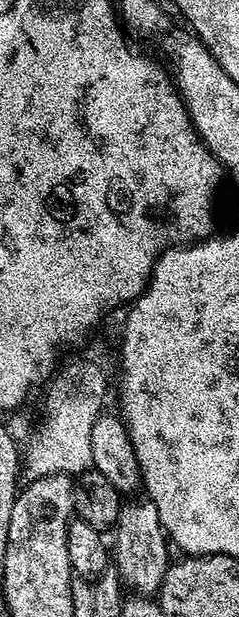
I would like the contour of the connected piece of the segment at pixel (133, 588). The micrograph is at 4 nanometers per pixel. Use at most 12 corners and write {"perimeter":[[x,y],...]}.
{"perimeter":[[148,497],[122,502],[111,563],[153,597],[171,547]]}

